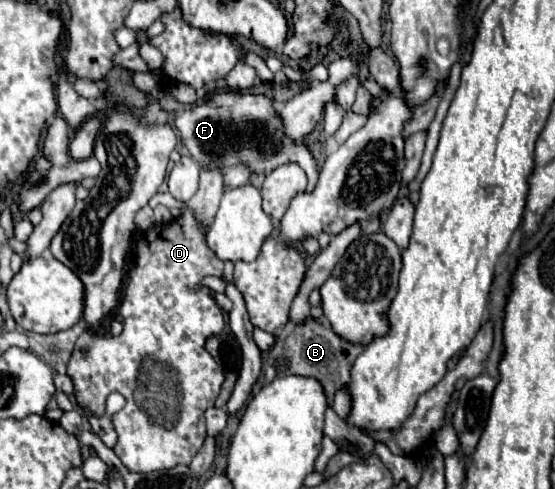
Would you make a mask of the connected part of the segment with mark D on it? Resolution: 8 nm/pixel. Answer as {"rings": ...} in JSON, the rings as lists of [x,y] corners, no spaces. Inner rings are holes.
{"rings":[[[182,207],[180,217],[176,217],[168,225],[154,225],[144,233],[136,233],[134,253],[136,261],[134,267],[128,271],[124,295],[118,303],[118,313],[122,317],[124,327],[122,333],[110,339],[90,333],[80,335],[68,363],[68,377],[74,383],[78,407],[88,409],[92,415],[104,415],[106,397],[112,391],[118,391],[126,397],[126,407],[112,415],[112,425],[118,433],[114,453],[128,471],[152,473],[172,469],[178,463],[188,465],[204,443],[204,411],[208,407],[214,407],[214,401],[220,393],[220,385],[224,383],[224,373],[214,361],[214,357],[204,349],[204,341],[222,333],[224,317],[222,309],[212,299],[210,289],[202,287],[200,281],[208,275],[220,277],[224,263],[216,259],[216,255],[208,249],[204,241],[204,225],[194,217],[194,211],[188,207]]]}

